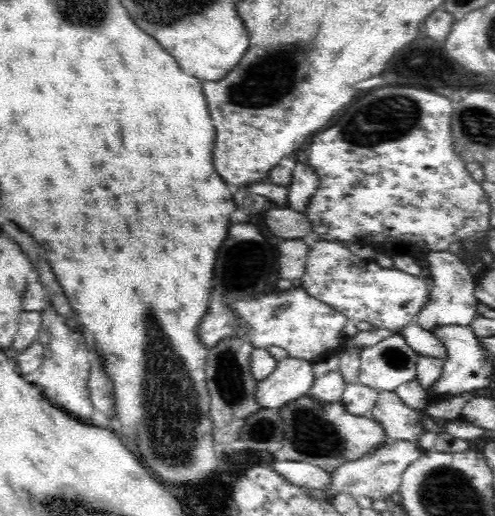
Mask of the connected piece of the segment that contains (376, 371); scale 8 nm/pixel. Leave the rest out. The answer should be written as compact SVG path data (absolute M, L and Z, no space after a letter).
M387 333L387 336L373 346L367 346L360 352L360 373L357 382L379 391L394 391L401 384L415 379L419 353L407 344L401 333Z

